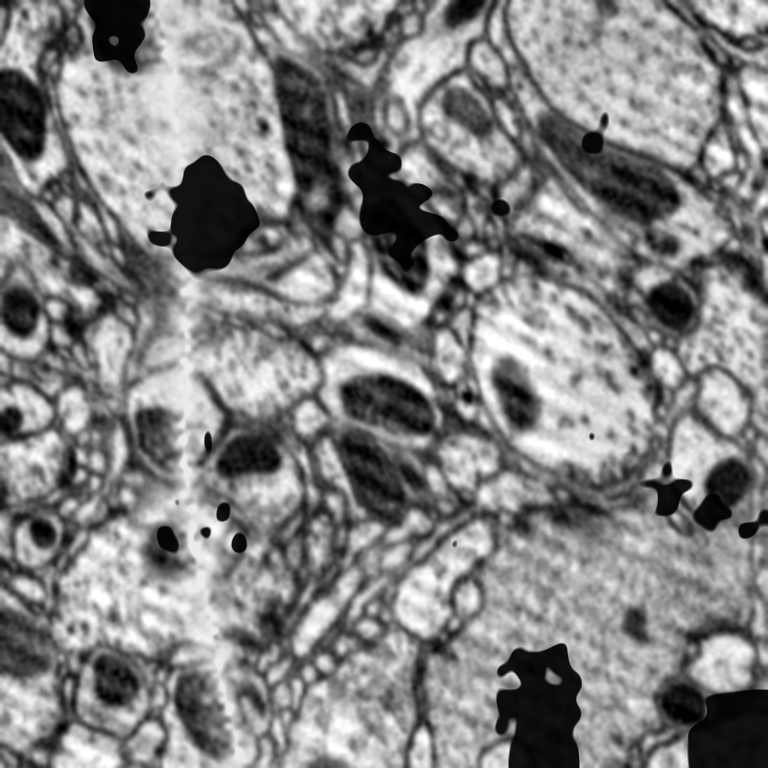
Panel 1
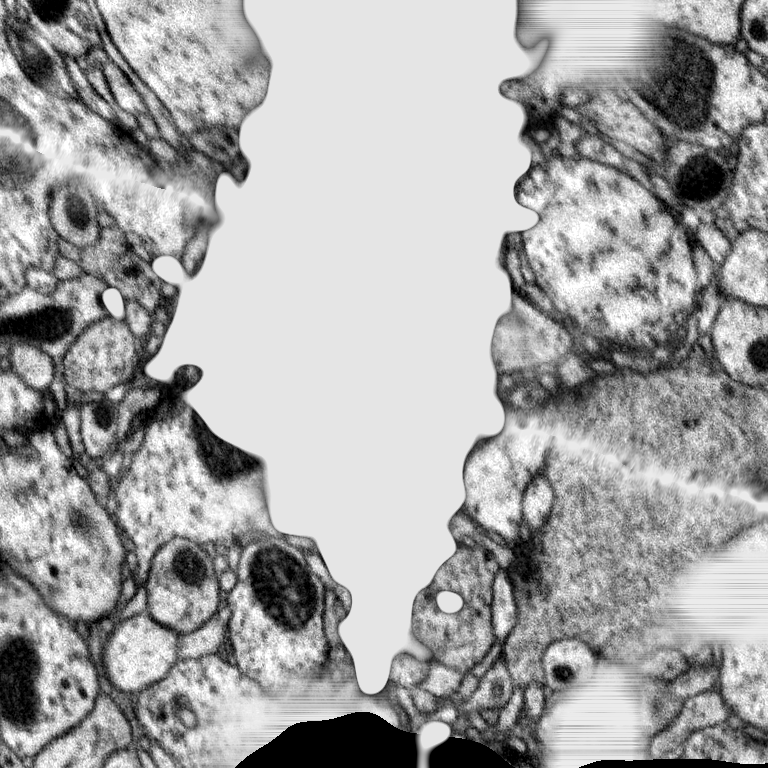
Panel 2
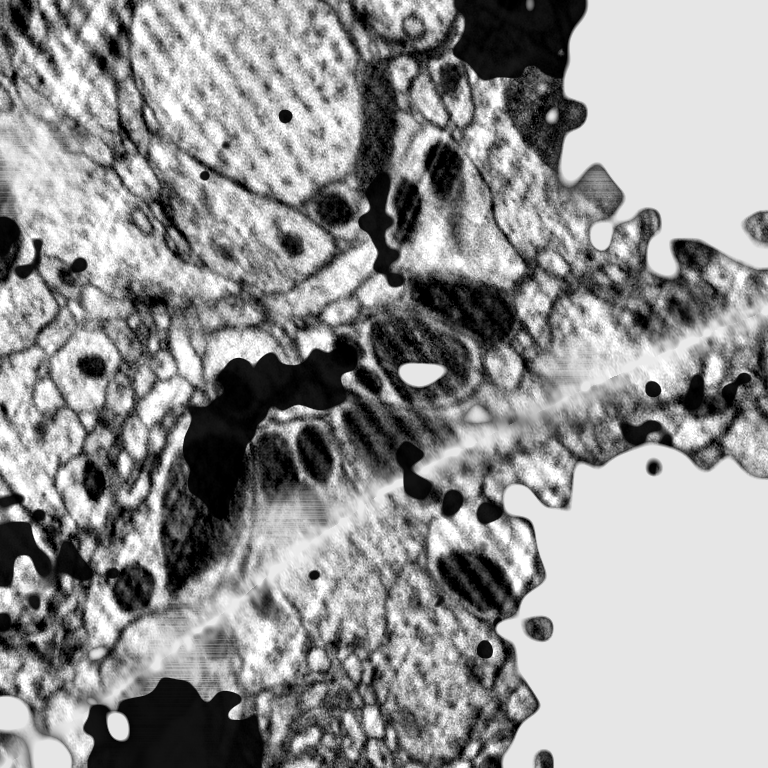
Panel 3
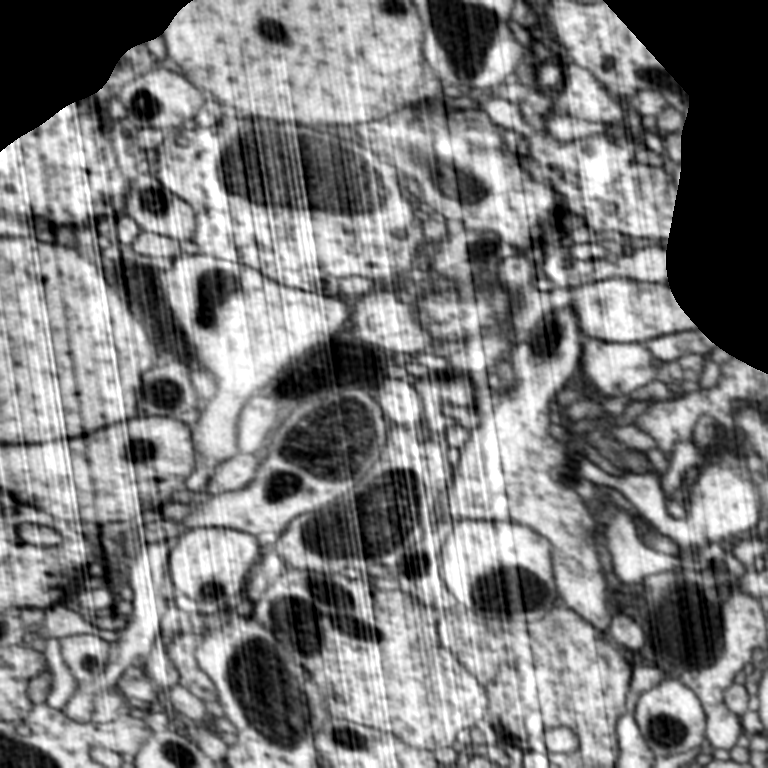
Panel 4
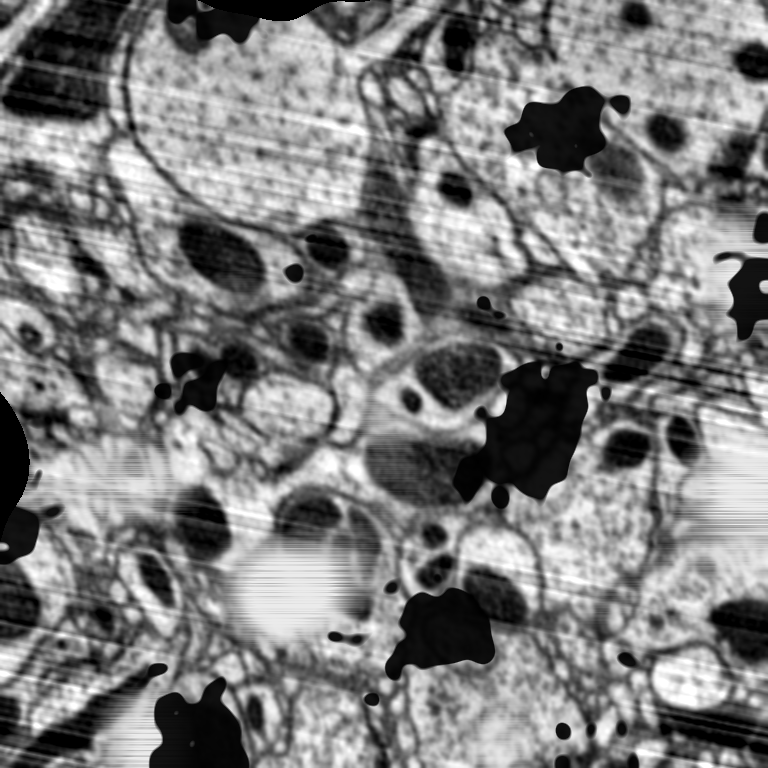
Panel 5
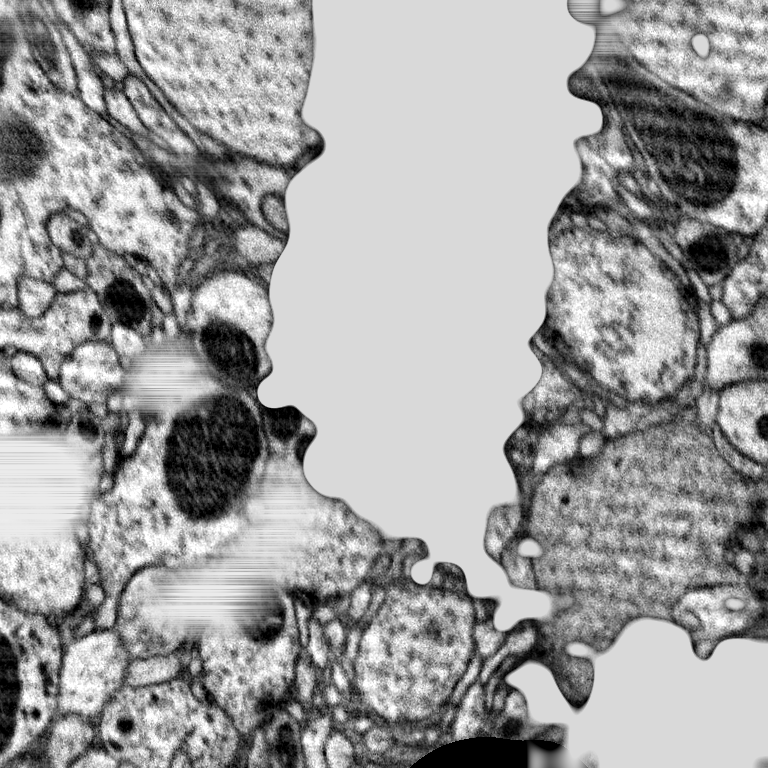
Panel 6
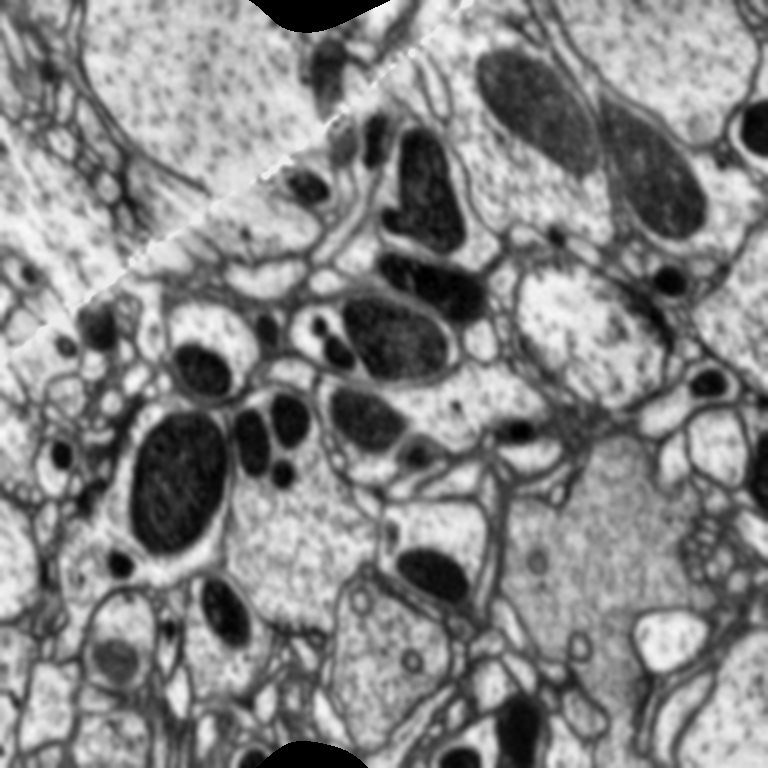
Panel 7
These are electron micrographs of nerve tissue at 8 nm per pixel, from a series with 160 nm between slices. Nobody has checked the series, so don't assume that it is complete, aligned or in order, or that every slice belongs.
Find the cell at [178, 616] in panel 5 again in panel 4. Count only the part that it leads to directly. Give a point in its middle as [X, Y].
[176, 763]

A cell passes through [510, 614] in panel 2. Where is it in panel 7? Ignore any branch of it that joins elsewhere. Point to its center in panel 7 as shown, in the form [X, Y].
[490, 644]

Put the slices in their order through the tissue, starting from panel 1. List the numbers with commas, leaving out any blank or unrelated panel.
1, 2, 6, 7, 3, 4, 5

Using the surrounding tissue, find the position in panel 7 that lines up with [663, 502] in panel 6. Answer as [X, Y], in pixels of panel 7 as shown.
[632, 524]

